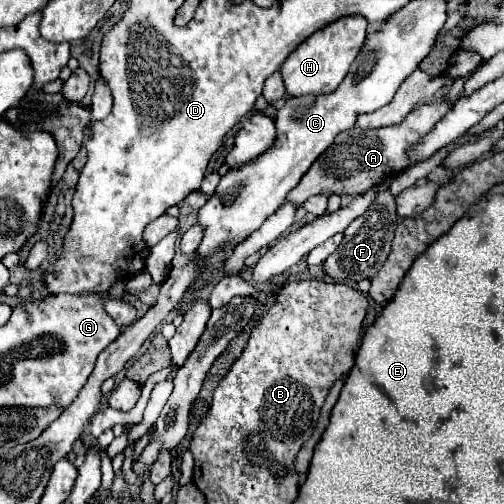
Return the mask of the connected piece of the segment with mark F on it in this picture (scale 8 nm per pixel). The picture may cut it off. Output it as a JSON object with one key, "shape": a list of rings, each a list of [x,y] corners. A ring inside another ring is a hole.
{"shape":[[[380,190],[376,194],[374,202],[366,208],[366,212],[362,216],[358,216],[358,220],[354,220],[344,230],[342,244],[324,262],[324,272],[338,282],[350,284],[352,288],[356,288],[356,284],[360,280],[372,278],[382,268],[382,264],[386,262],[386,258],[390,254],[390,246],[392,246],[398,222],[400,222],[400,216],[396,212],[396,198],[392,196],[390,190]]]}

